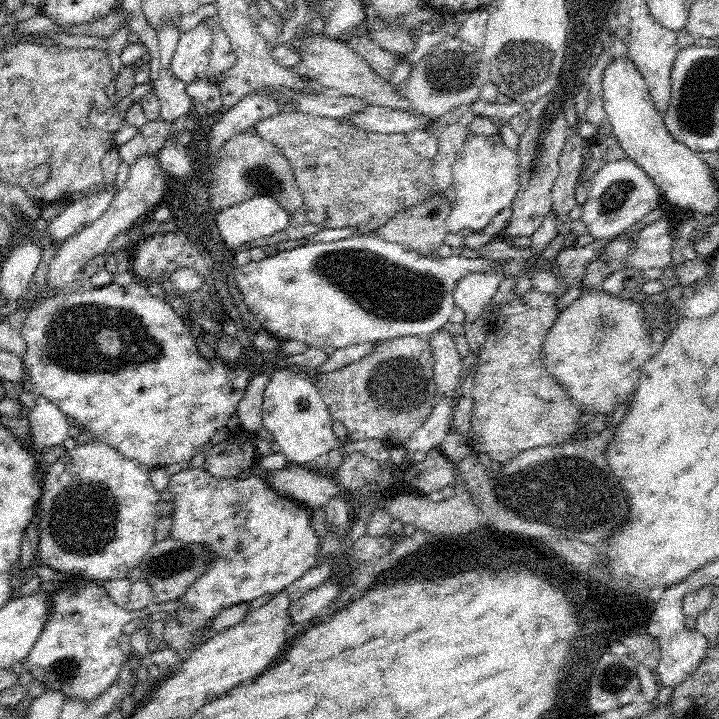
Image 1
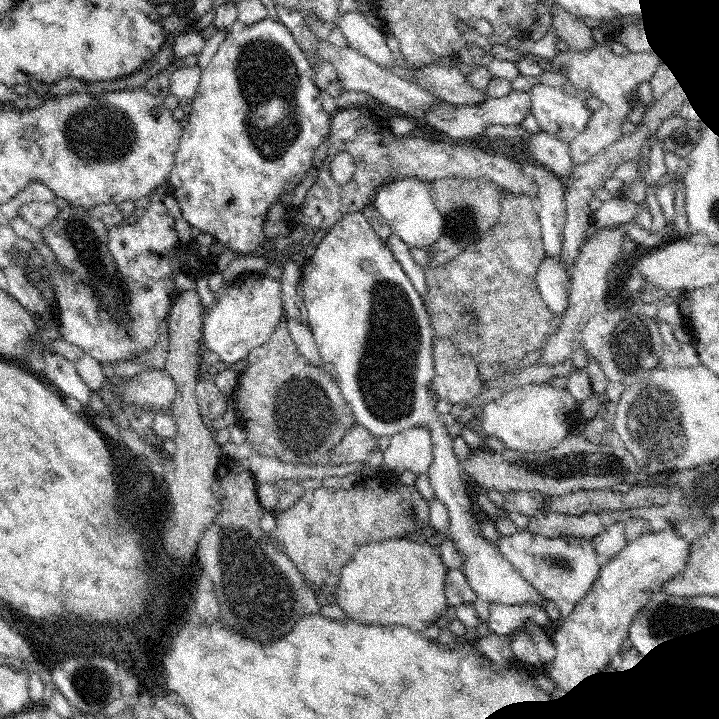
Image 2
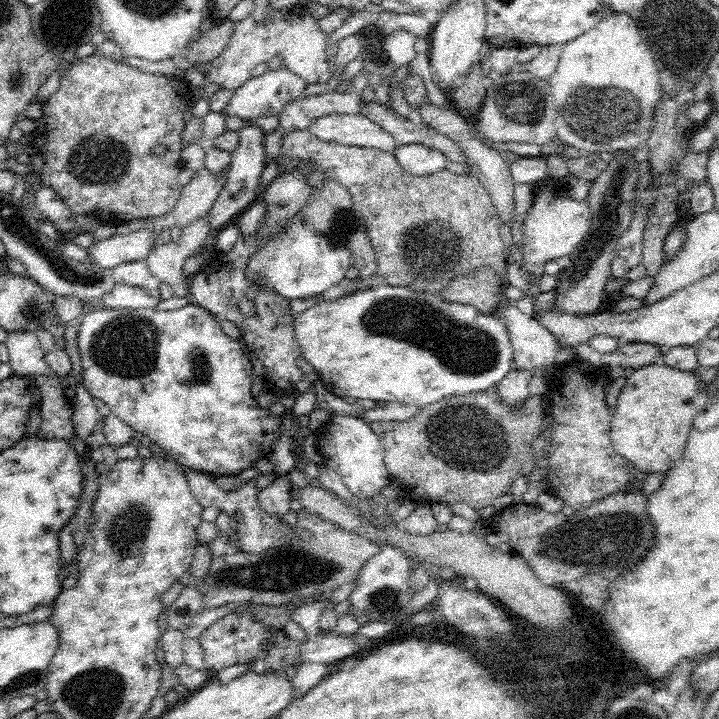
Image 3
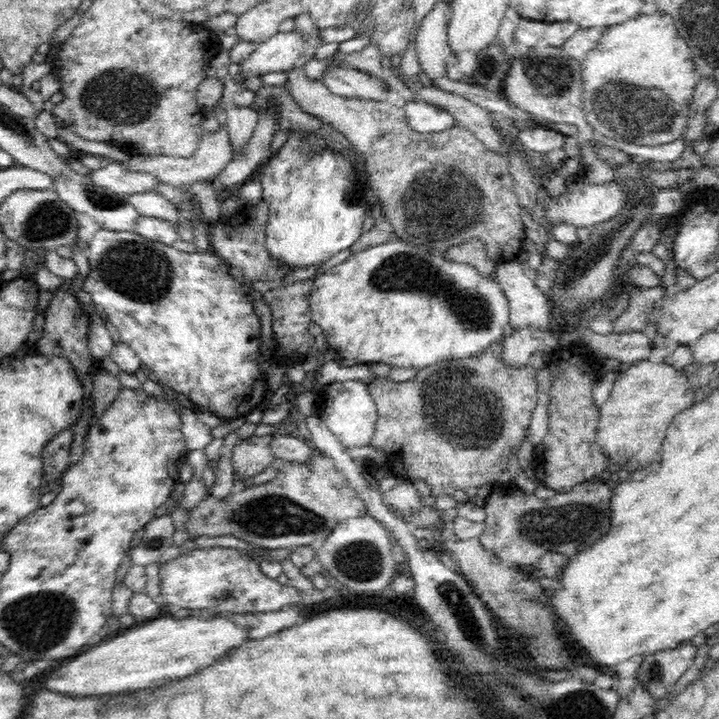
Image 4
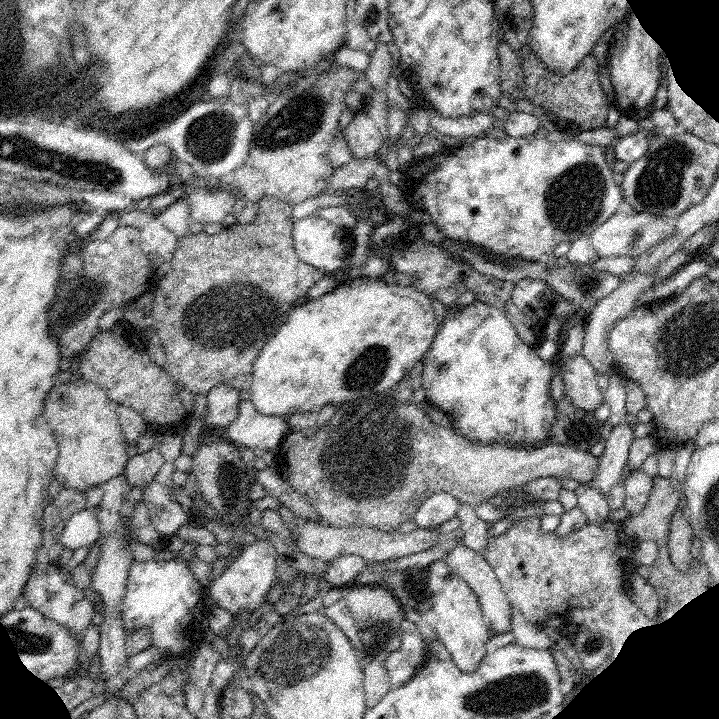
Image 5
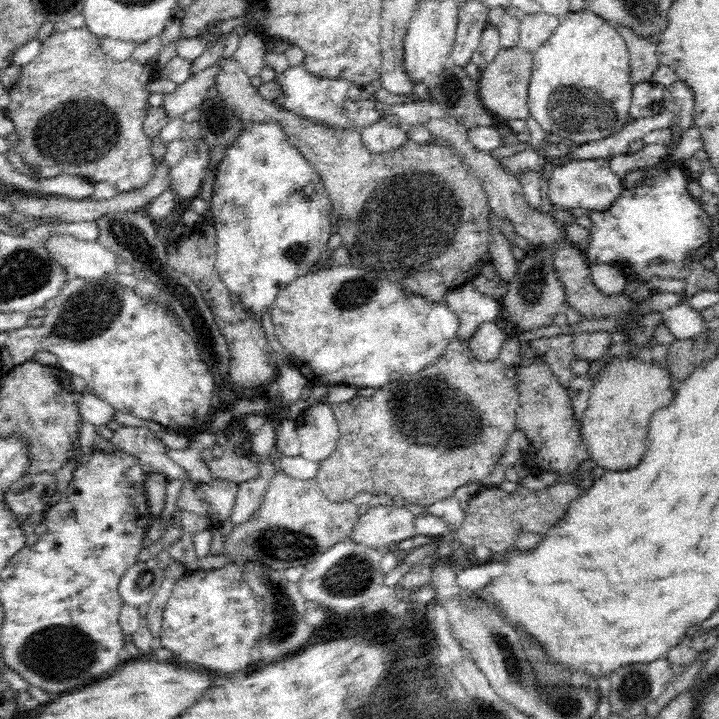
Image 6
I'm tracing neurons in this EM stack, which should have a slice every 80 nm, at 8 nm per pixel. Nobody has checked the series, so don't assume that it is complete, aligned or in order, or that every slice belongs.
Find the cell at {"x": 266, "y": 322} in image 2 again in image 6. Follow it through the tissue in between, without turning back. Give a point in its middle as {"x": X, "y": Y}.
{"x": 316, "y": 427}

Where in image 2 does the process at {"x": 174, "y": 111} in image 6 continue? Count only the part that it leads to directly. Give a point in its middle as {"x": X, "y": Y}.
{"x": 565, "y": 116}

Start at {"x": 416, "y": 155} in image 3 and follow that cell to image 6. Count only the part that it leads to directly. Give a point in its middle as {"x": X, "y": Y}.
{"x": 381, "y": 137}

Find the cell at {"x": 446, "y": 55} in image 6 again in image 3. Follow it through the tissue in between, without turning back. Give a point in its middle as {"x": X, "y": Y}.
{"x": 454, "y": 44}

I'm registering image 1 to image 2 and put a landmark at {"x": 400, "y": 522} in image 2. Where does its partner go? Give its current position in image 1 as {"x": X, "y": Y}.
{"x": 534, "y": 328}

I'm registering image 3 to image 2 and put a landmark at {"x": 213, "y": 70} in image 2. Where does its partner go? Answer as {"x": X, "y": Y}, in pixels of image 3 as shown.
{"x": 113, "y": 397}

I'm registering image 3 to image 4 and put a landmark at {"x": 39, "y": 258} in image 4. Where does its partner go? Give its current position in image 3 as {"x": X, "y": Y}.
{"x": 27, "y": 354}

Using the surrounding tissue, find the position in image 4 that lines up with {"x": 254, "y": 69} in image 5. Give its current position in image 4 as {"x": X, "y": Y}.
{"x": 282, "y": 578}

